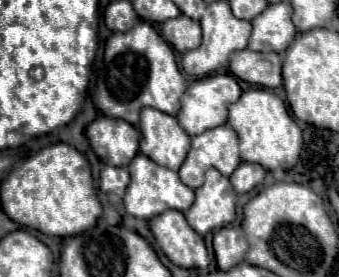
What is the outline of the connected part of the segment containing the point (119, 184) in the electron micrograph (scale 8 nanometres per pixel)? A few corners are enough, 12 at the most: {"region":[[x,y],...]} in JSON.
{"region":[[104,166],[100,190],[124,196],[128,168]]}

